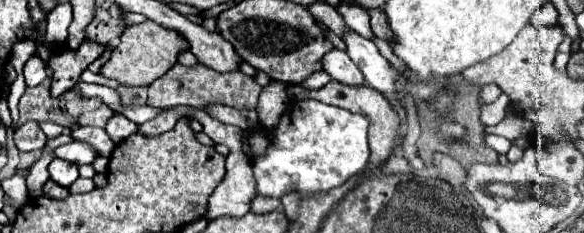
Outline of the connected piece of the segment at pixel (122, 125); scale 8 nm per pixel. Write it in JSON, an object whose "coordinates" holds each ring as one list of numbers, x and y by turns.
{"coordinates":[[113,115,105,127,107,135,111,137,113,143,121,143,123,139,127,139,129,135,133,135,137,131,137,125,127,121,123,115]]}

